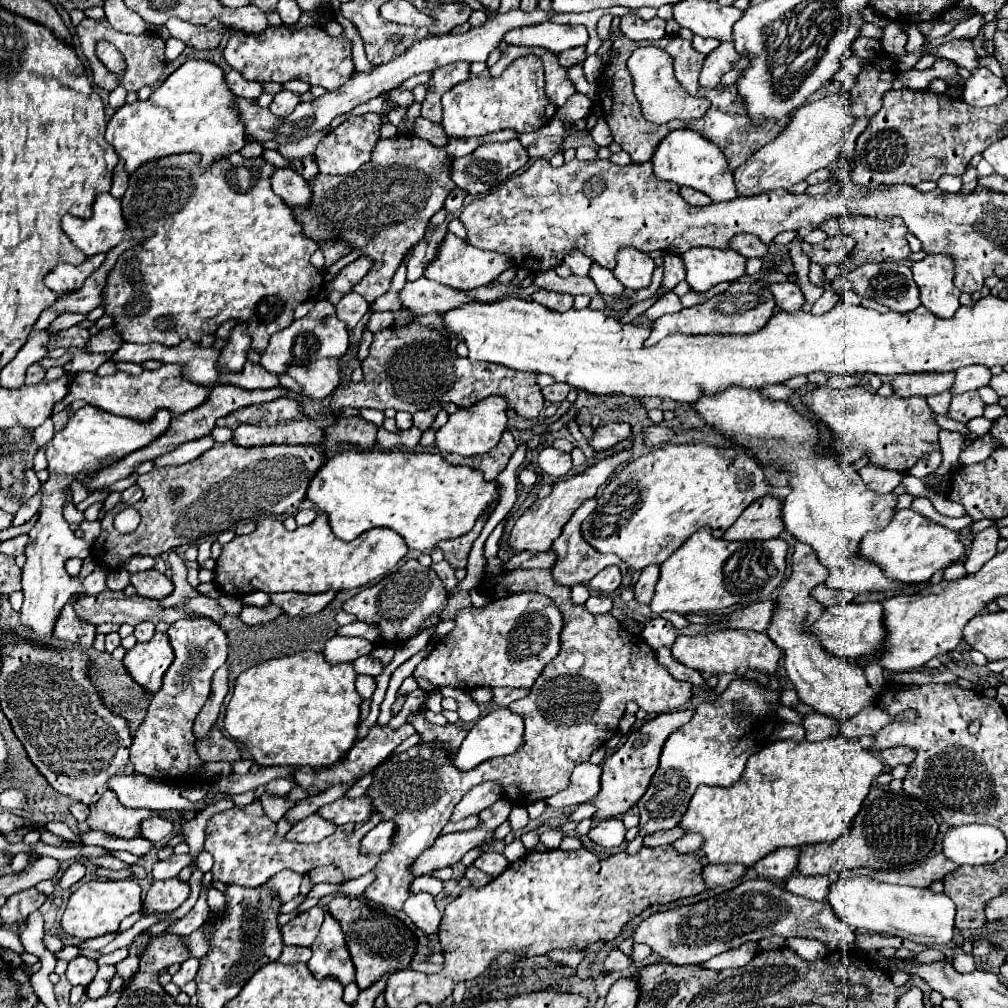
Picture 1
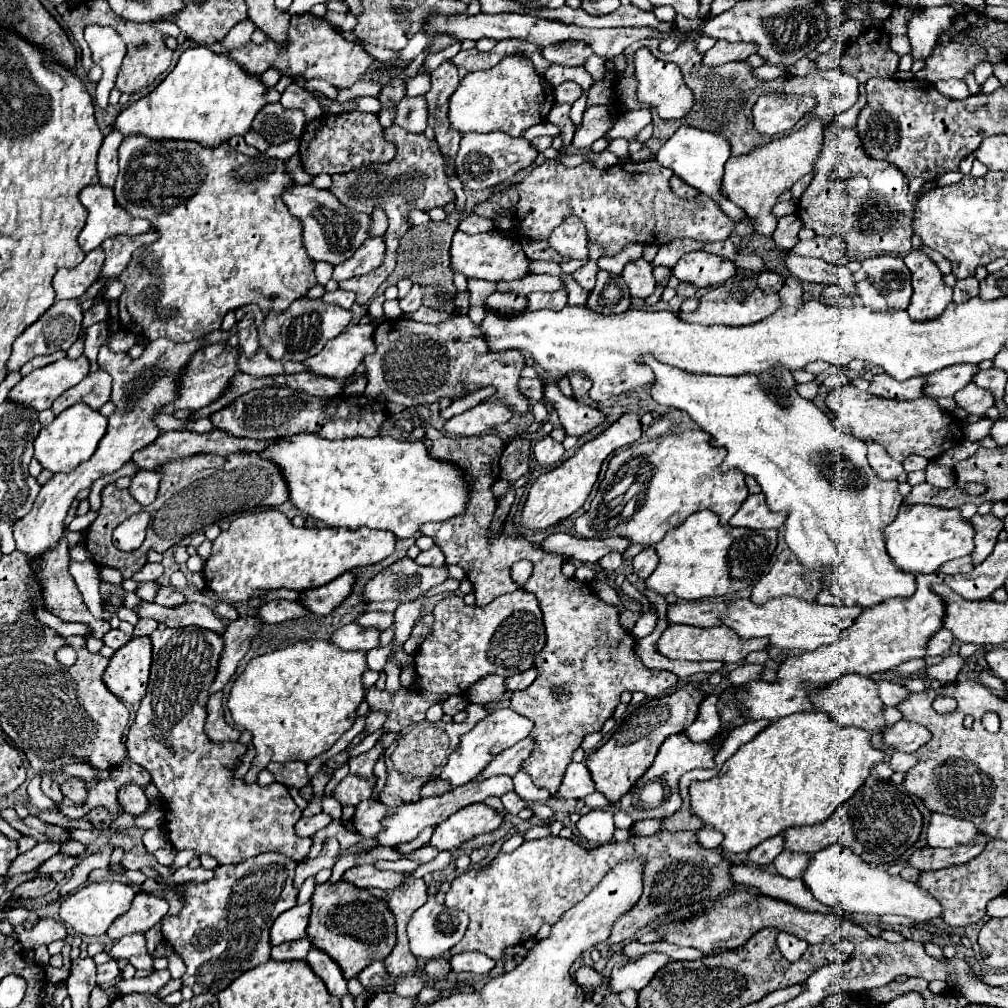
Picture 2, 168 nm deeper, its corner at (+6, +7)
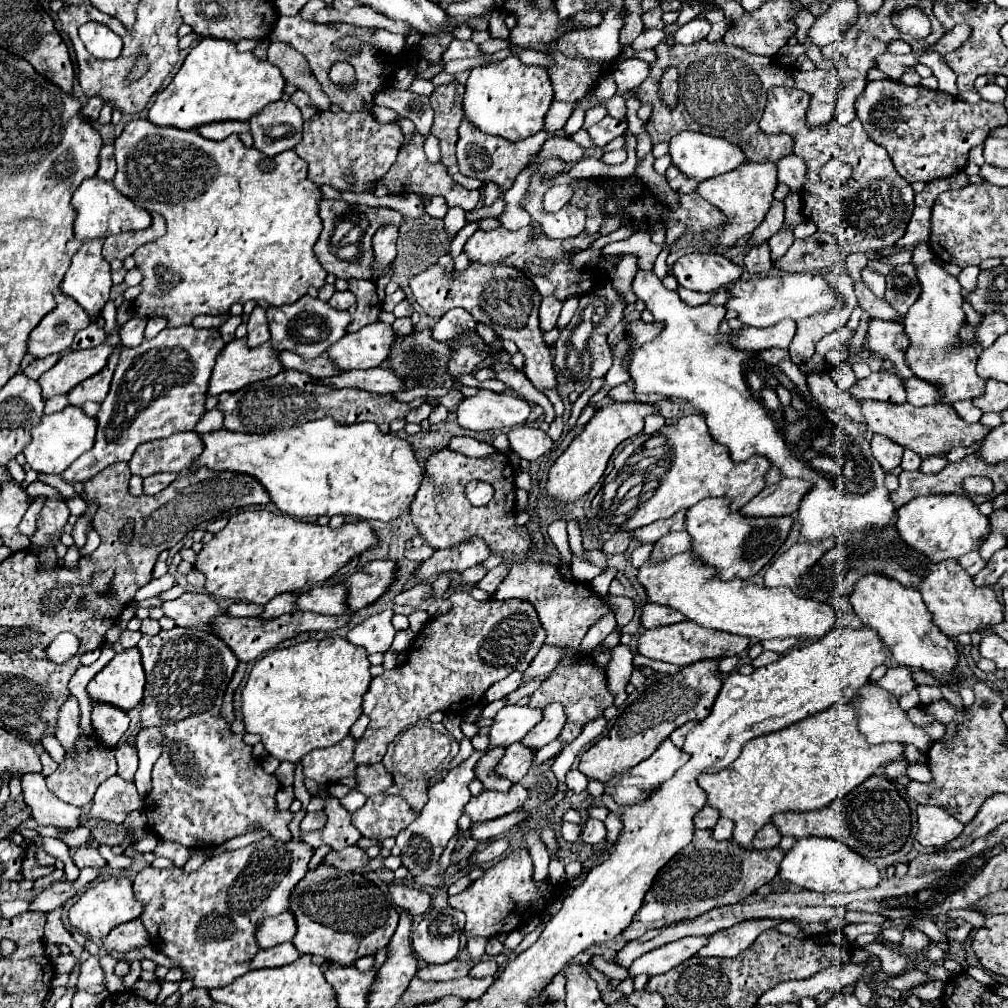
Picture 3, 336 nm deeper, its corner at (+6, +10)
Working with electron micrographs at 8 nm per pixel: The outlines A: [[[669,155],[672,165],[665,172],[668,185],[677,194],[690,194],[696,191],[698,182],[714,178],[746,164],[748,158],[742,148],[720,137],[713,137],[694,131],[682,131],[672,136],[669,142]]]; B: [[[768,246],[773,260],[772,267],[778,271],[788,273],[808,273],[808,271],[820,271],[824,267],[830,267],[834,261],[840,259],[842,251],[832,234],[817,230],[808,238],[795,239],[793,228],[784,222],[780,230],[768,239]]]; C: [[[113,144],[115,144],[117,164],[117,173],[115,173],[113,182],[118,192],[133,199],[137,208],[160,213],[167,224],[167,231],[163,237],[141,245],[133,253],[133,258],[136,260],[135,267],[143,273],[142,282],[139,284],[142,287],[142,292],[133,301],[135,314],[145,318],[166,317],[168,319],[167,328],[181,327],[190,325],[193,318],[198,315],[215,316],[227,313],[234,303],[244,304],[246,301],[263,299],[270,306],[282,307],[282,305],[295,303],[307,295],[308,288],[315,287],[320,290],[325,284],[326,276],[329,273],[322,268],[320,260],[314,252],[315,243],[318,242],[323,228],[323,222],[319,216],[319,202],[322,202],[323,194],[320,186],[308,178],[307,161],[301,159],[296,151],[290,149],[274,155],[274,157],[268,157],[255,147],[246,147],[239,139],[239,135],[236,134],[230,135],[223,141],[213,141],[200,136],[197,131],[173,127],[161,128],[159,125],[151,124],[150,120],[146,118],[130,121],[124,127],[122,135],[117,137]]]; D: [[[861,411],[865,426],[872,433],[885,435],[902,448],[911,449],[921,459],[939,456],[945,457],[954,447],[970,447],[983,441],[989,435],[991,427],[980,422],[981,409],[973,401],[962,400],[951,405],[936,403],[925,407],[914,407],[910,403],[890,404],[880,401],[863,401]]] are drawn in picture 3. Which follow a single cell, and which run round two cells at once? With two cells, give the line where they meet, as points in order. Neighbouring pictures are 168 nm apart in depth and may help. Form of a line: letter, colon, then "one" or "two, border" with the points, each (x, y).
A: two, border (672, 164), (684, 174), (692, 176), (698, 181)
B: two, border (795, 239), (785, 252), (773, 262)
C: one
D: two, border (953, 406), (955, 412), (966, 422), (979, 422)

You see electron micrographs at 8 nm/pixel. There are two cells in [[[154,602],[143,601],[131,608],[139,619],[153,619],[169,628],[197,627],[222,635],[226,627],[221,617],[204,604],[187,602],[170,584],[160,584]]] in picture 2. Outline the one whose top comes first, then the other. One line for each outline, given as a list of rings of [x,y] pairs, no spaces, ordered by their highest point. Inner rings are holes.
[[[160,584],[154,602],[163,607],[178,607],[179,604],[185,603],[185,597],[181,592],[175,590],[170,584]]]
[[[143,601],[131,609],[139,619],[157,620],[169,628],[197,627],[222,635],[227,627],[221,617],[216,616],[208,606],[198,602],[185,601],[178,607],[163,607],[155,602]]]

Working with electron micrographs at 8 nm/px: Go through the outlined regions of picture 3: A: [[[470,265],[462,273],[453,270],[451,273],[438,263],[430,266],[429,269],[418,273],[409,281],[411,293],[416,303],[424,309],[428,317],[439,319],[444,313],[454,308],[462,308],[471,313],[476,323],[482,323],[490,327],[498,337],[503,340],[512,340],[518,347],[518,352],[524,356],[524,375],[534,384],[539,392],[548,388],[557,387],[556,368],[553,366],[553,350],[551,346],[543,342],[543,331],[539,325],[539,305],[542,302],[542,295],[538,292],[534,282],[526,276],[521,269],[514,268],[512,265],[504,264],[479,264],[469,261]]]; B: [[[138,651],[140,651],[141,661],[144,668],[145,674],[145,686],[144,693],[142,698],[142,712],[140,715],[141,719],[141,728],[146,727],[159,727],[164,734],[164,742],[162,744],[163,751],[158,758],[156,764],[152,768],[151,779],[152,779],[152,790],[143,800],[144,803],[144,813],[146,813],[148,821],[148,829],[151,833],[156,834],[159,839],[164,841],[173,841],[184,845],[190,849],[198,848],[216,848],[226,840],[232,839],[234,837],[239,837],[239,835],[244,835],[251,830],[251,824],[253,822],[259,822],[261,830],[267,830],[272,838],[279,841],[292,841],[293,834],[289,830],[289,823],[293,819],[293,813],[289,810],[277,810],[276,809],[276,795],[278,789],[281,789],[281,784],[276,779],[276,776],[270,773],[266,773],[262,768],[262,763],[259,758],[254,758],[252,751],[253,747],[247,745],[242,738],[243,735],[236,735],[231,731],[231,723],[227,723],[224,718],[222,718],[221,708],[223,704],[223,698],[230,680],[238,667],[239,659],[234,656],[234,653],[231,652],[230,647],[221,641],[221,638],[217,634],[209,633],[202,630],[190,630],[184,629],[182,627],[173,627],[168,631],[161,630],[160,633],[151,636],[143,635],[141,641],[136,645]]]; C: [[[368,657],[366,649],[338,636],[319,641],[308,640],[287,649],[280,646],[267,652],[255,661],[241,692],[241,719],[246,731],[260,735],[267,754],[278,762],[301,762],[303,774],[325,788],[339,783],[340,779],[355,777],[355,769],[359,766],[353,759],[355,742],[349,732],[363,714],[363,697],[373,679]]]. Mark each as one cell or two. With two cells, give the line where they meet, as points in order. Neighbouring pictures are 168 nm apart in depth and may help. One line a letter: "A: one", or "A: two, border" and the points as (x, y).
A: one
B: one
C: two, border (348, 736), (328, 747), (318, 747), (310, 750), (301, 761)

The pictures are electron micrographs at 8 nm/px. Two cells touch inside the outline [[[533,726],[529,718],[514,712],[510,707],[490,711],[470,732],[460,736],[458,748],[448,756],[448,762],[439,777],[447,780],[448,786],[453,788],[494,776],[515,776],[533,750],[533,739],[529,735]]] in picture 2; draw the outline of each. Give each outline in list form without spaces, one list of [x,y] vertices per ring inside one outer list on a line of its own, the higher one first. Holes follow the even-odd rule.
[[[500,707],[490,711],[490,714],[480,720],[470,732],[460,736],[458,748],[448,756],[448,762],[439,777],[447,780],[448,786],[452,788],[470,783],[477,779],[478,775],[481,775],[482,769],[500,752],[506,751],[520,740],[524,740],[531,733],[533,726],[534,723],[529,718],[514,712],[510,707]]]
[[[528,735],[524,740],[517,742],[506,751],[500,752],[487,766],[482,769],[481,775],[471,782],[488,780],[494,776],[515,776],[520,771],[522,762],[530,756],[533,750],[533,739]]]

